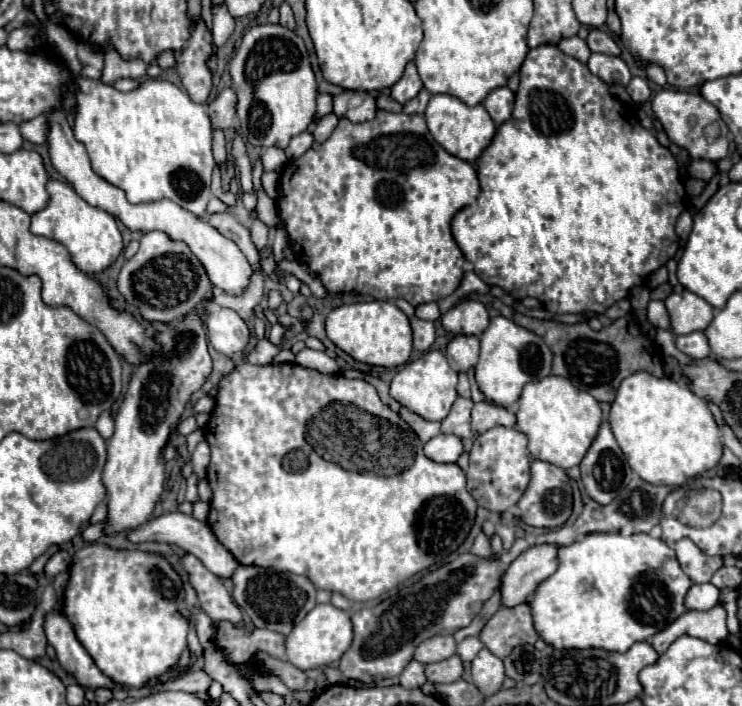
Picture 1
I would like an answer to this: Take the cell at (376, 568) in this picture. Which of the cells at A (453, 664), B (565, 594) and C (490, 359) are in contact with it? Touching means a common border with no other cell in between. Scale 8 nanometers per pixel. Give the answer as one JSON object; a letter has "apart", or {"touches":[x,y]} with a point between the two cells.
{"A":"apart","B":"apart","C":"apart"}

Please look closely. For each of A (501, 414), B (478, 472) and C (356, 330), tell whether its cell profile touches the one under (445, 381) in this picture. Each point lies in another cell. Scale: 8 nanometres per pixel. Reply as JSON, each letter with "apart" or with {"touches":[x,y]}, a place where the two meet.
{"A":"apart","B":"apart","C":{"touches":[402,366]}}

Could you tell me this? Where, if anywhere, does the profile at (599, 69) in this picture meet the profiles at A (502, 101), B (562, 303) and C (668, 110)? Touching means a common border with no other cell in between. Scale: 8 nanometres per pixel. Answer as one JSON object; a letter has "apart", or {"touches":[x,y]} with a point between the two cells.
{"A":"apart","B":{"touches":[595,75]},"C":"apart"}

